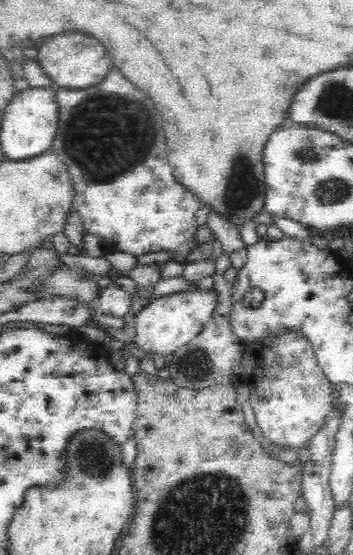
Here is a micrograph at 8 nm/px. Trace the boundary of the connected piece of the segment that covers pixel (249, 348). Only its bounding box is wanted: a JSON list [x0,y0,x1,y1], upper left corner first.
[239,326,333,449]

